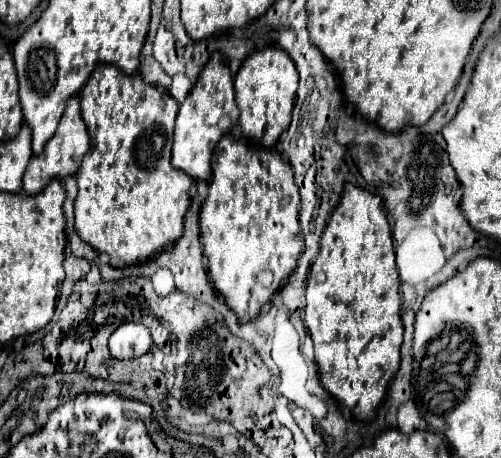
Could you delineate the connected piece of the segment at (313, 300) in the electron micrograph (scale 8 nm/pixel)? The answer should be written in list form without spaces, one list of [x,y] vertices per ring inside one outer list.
[[[345,184],[341,202],[325,226],[319,254],[309,270],[303,322],[309,328],[315,344],[315,362],[319,366],[323,388],[359,418],[371,418],[387,390],[387,384],[399,368],[399,348],[403,342],[399,286],[391,226],[381,196],[359,186]]]

